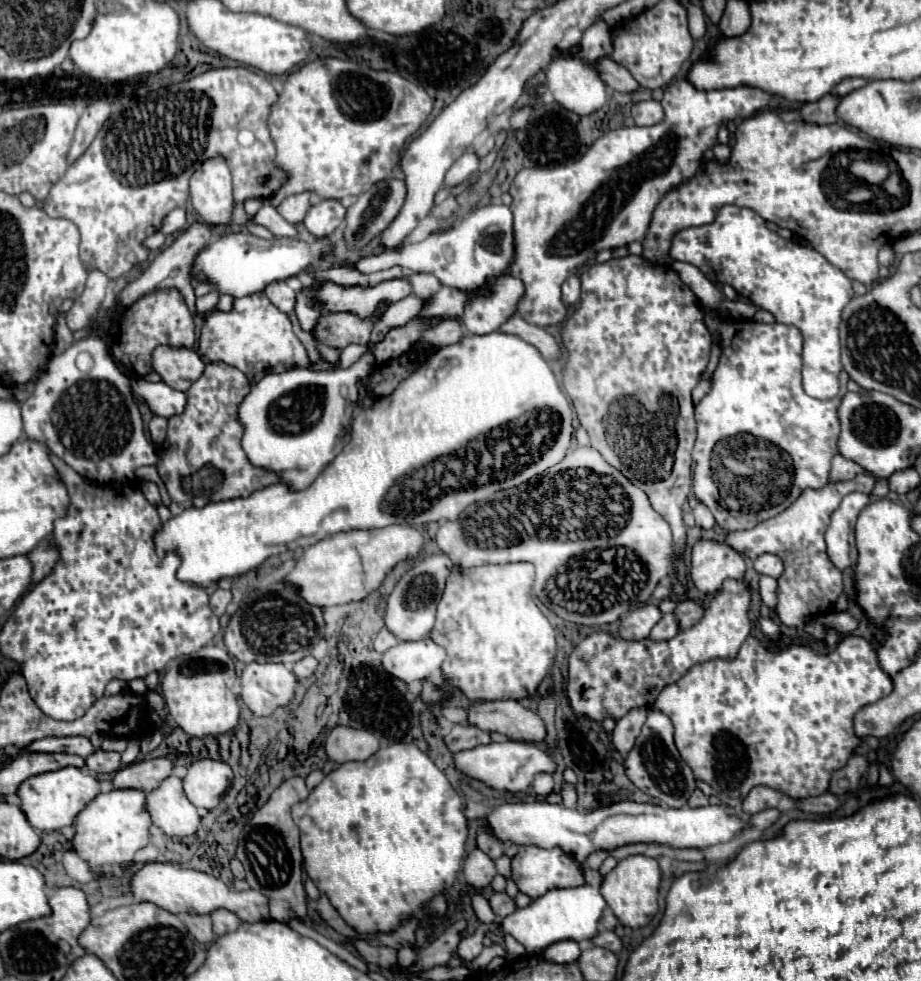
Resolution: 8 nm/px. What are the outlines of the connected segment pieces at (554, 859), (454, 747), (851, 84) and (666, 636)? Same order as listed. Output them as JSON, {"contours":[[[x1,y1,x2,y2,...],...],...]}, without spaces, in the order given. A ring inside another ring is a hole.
{"contours":[[[522,845,518,855,512,859,512,879,516,881,520,893,528,895,530,899,544,895,550,889,580,887,584,883,580,863,576,863,568,853,560,851,560,847,542,849,542,847,532,847,532,845],[572,869,574,869,574,875,572,875]],[[454,725,448,735,444,735,444,743,450,751,464,751,464,749,474,749,478,745,490,743,490,735,478,727,472,725]],[[844,79,842,83,838,83,836,85,836,89,832,91,832,93,836,93,836,95,848,95,850,91,856,91,856,89,860,89,860,87,864,87,868,81,866,79]],[[668,613,668,615,664,615,662,621,650,631,648,639,650,639,650,641,670,641,676,633,678,633,676,617,674,617,672,613]]]}

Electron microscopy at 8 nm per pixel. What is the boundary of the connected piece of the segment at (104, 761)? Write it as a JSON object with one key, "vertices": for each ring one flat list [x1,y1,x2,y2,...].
{"vertices":[[94,751,86,757,86,767,94,773,114,773,122,767,120,753,108,753,108,751]]}

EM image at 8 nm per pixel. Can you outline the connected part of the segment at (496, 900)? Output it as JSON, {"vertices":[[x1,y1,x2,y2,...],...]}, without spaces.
{"vertices":[[494,893,494,895,490,897,490,907,492,907,492,911,496,913,498,919,508,917,508,915,512,915,512,913,516,911,514,899,508,897,506,893]]}

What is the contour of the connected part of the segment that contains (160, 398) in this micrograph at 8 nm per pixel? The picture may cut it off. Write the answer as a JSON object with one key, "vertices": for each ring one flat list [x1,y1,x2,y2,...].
{"vertices":[[136,379,132,383,132,389,134,389,136,395,146,399,146,403,150,405,154,415,172,417,172,415,182,413,184,407,186,407,186,393,178,391,178,389,172,389,164,381,148,383,144,379]]}

